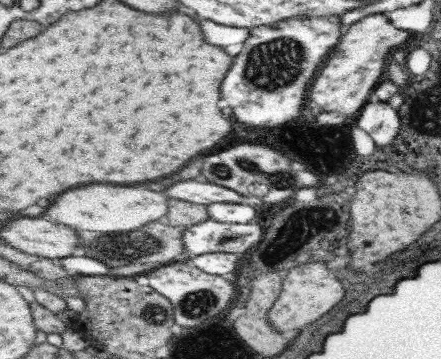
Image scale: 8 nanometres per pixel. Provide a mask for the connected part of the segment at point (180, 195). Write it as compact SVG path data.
M198 178L179 181L163 192L169 198L177 198L178 200L186 200L206 206L215 202L244 202L243 194L207 181L199 182Z

